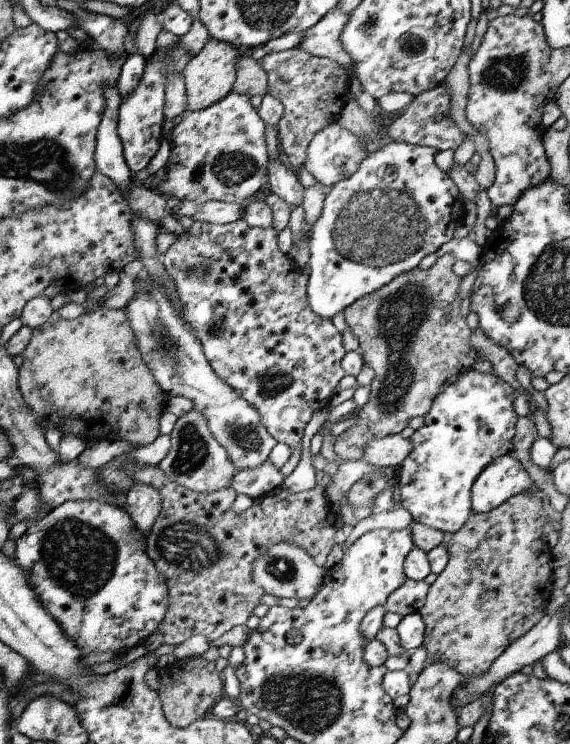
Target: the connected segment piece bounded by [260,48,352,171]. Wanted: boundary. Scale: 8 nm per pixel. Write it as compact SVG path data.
M300 48L277 53L268 53L260 59L267 72L267 94L277 98L284 105L282 118L276 126L277 138L286 160L298 171L307 157L307 148L317 132L336 122L344 105L352 98L349 89L349 74L343 66L326 57L315 57Z

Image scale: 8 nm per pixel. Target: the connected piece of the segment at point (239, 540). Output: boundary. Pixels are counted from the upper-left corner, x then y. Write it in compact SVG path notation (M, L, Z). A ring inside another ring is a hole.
M124 460L121 470L133 482L154 485L161 496L162 510L146 537L147 555L156 562L159 573L167 580L170 589L166 619L157 628L157 632L164 633L166 644L180 644L196 635L205 636L212 641L234 626L247 624L247 620L253 615L252 610L260 604L260 598L266 593L252 580L252 563L256 557L263 555L272 543L295 542L308 551L319 567L324 566L326 556L334 546L336 529L334 524L328 522L325 489L320 486L301 493L289 493L280 486L264 498L253 499L252 506L238 515L230 509L230 503L236 495L232 488L213 493L197 493L170 480L157 466L135 460Z

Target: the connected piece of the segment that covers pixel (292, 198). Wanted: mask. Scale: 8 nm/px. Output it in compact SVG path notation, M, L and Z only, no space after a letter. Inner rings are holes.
M269 157L266 176L272 192L283 198L292 209L301 204L306 188L300 183L297 172L287 168L279 159Z

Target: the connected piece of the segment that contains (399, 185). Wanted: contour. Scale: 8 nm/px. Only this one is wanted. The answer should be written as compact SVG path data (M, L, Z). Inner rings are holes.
M385 140L380 147L368 153L368 156L360 163L357 171L352 176L332 186L332 190L330 190L330 193L324 199L320 218L312 225L310 232L306 234L310 265L310 274L307 280L307 297L312 310L318 316L325 319L332 319L337 312L344 311L347 306L350 306L358 299L380 290L380 288L387 285L394 277L415 269L424 256L436 252L440 246L449 243L453 239L455 228L459 224L462 224L463 216L465 215L464 198L460 194L457 184L449 177L449 174L442 171L436 165L434 156L438 152L439 150L434 147Z

